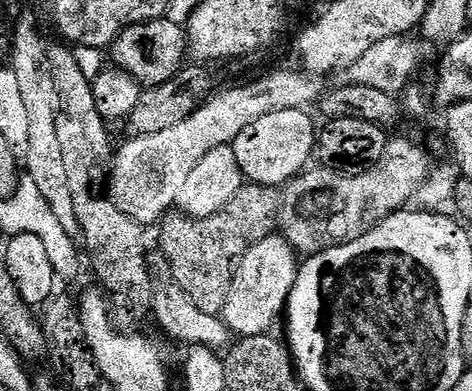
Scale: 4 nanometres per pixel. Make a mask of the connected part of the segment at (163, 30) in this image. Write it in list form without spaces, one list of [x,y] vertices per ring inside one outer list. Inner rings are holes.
[[[166,17],[127,27],[110,48],[111,62],[126,74],[133,75],[144,89],[157,87],[173,79],[184,70],[188,58],[188,36],[185,28]]]

